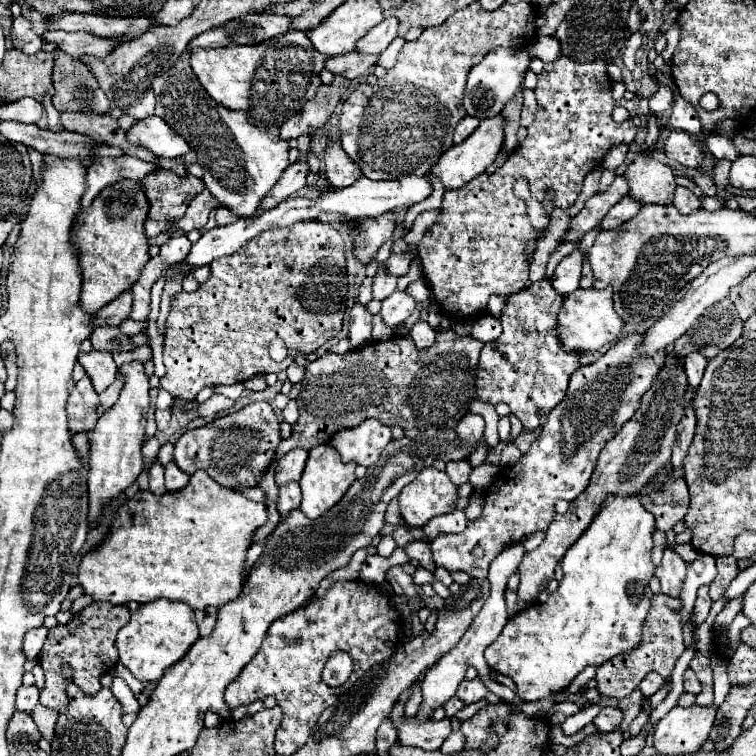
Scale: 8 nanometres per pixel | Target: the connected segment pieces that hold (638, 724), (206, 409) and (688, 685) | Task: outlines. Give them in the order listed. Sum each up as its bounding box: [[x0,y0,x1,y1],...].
[[623,711,649,739],[197,395,235,419],[685,669,701,695]]

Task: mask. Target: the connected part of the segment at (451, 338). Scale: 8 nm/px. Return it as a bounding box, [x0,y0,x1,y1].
[255,329,483,543]

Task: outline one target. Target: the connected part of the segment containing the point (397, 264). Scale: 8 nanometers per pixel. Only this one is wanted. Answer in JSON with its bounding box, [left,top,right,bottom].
[387,255,411,275]

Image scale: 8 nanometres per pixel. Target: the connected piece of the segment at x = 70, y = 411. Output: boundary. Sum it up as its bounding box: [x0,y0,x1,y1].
[67,377,99,433]

